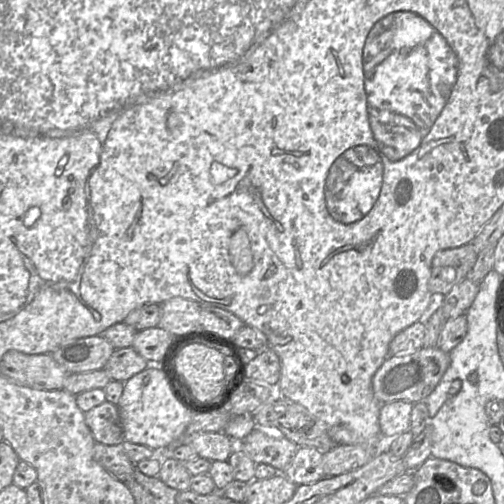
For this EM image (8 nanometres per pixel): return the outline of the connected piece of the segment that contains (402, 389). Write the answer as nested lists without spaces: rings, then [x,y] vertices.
[[[438,347],[417,350],[406,355],[389,355],[373,376],[376,399],[381,403],[404,400],[413,404],[424,401],[435,389],[450,363],[449,353]]]

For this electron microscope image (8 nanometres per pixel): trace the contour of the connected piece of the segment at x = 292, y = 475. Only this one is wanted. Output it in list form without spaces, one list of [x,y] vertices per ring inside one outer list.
[[[298,447],[293,460],[279,473],[297,486],[315,483],[325,477],[323,456],[314,447]]]

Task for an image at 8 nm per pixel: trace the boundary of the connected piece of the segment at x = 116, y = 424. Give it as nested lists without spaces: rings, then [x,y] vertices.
[[[107,400],[85,413],[85,422],[95,442],[121,445],[124,442],[118,405]]]

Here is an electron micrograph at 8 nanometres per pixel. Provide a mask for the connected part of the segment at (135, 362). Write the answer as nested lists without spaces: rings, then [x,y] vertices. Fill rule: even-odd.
[[[134,348],[116,349],[109,358],[104,370],[112,381],[126,382],[134,375],[145,370],[148,361]]]

